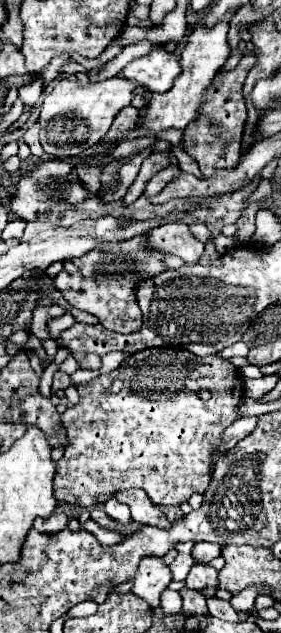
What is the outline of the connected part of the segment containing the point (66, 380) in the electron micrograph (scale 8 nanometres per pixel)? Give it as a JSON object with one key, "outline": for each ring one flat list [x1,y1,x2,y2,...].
{"outline":[[57,371,55,373,55,377,53,377,53,393,57,393,57,391,63,391,63,389,67,389,67,387,71,387,73,383,71,383,71,377,67,375,67,373,63,373,63,371]]}

